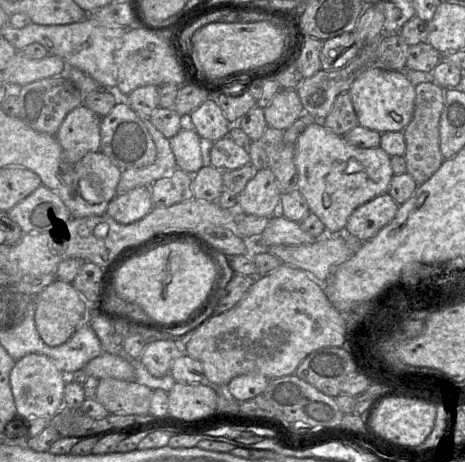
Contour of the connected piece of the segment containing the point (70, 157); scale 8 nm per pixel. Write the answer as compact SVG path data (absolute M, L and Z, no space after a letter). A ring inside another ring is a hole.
M83 103L67 114L56 138L69 164L76 164L89 152L100 151L101 118Z

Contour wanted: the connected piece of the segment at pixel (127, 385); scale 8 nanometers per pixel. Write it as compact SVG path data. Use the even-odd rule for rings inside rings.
M99 379L96 400L109 413L147 415L153 390L137 381Z

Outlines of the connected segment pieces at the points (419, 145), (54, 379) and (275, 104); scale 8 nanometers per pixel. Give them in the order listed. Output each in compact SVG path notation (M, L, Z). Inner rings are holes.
M406 69L410 79L416 82L415 108L412 120L402 131L405 138L406 172L418 185L429 180L441 167L444 158L440 151L439 122L444 107L444 89L431 79L431 73L412 73Z
M31 353L15 362L10 373L10 386L17 414L23 419L53 417L64 406L64 389L67 376L46 355Z
M280 89L271 102L263 108L267 126L286 130L302 114L304 108L294 89Z

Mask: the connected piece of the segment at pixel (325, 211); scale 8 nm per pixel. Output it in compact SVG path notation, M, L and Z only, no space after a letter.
M322 121L307 126L294 143L298 190L309 210L325 225L327 235L342 235L348 217L361 205L387 193L394 176L389 156L380 147L359 148L324 126Z

